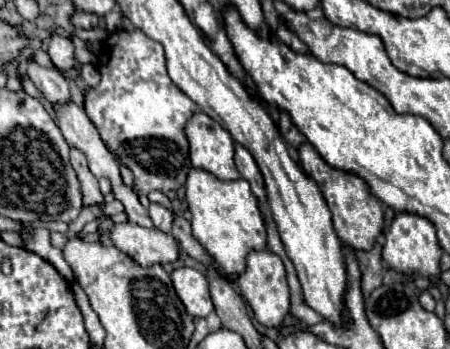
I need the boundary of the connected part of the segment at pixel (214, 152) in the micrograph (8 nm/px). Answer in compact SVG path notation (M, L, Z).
M195 112L185 126L185 136L189 140L189 158L195 168L203 168L221 180L239 178L233 160L235 142L215 120L203 112Z

